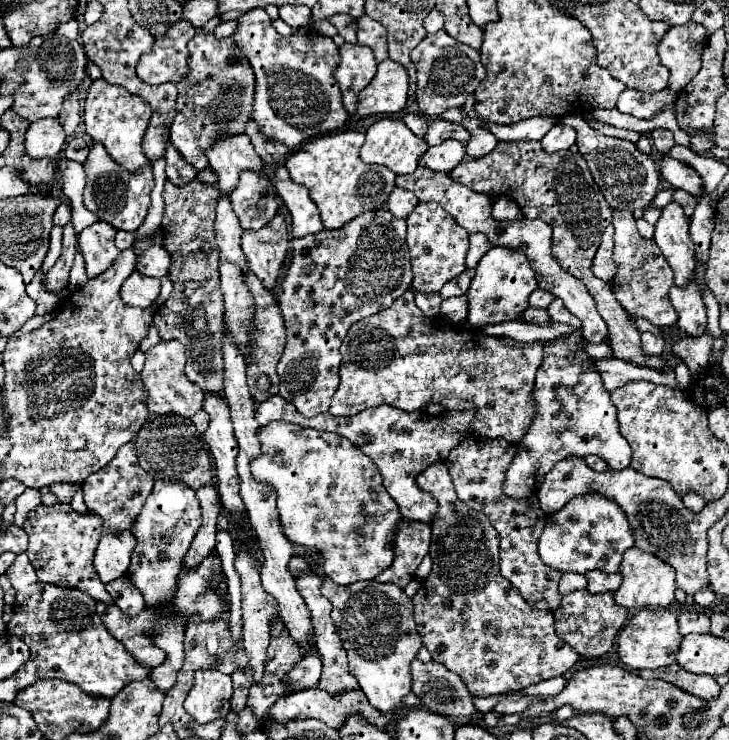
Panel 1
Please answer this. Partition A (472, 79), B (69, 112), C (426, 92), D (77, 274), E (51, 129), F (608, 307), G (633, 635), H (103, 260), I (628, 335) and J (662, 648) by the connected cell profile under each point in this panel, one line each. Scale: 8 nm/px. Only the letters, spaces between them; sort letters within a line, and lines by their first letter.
A C
B
D
E
F I
G J
H

